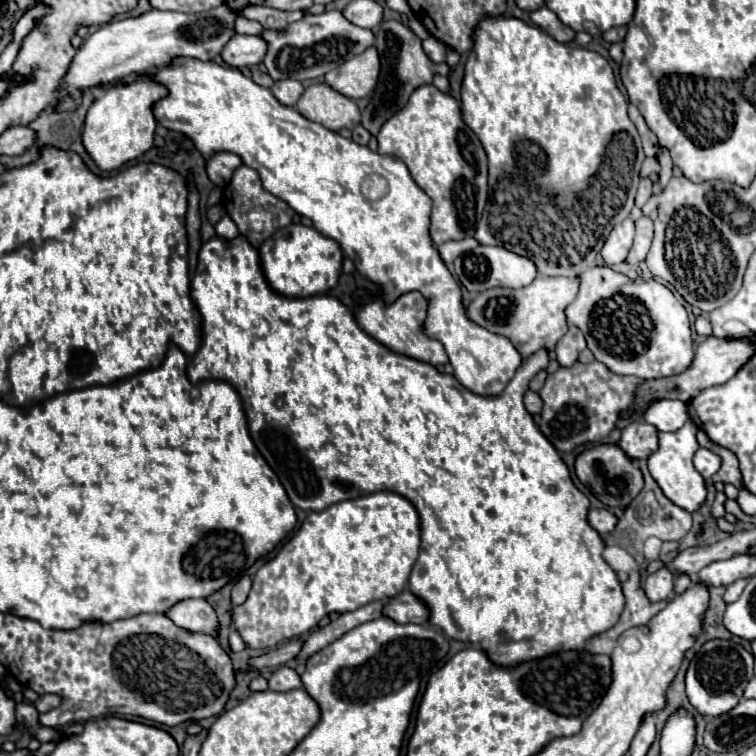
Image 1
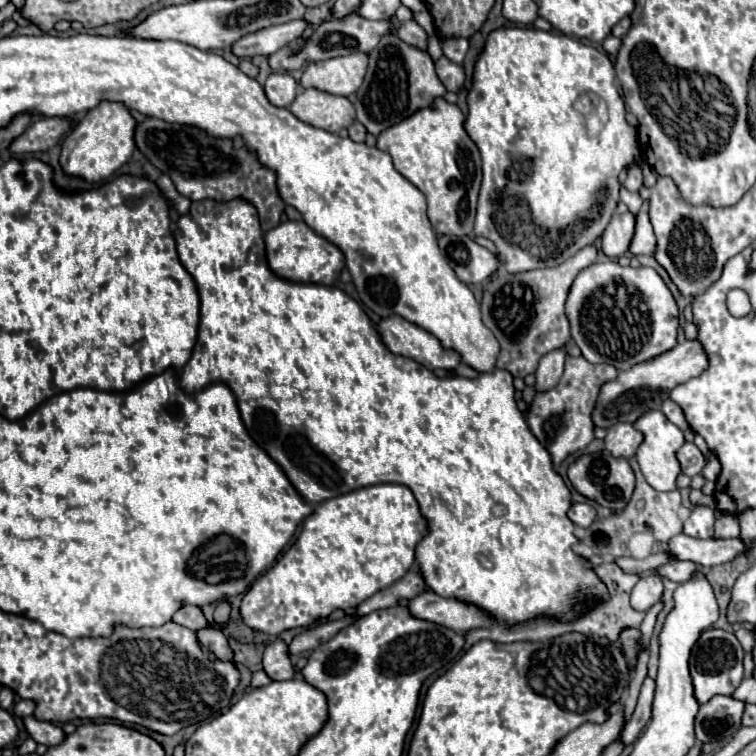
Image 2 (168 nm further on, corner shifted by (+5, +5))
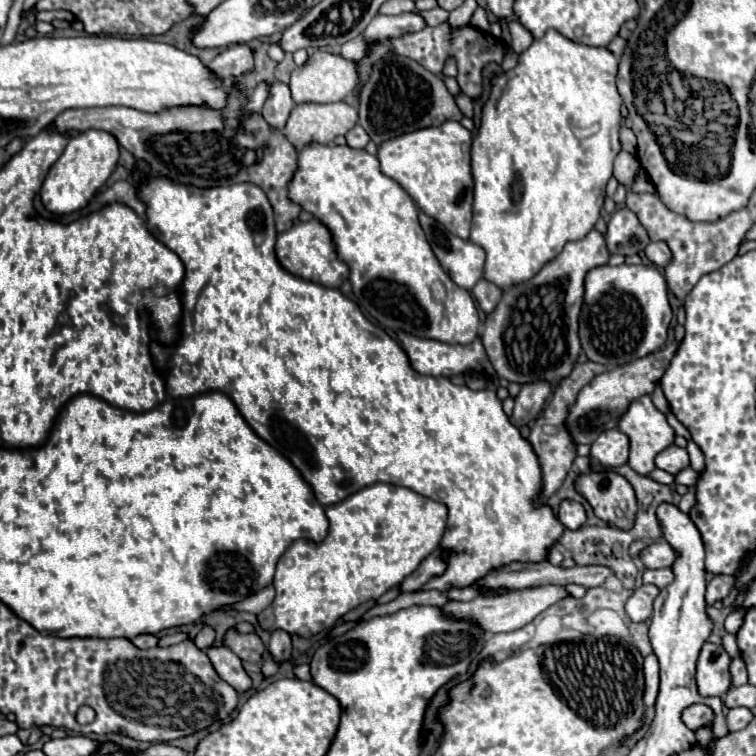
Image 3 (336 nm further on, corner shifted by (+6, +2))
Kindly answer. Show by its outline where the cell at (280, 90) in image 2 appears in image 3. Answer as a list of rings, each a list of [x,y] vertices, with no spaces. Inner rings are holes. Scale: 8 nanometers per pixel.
[[[274,82],[274,84],[270,86],[266,104],[264,104],[264,108],[262,108],[264,120],[266,120],[270,126],[282,130],[282,128],[286,126],[286,120],[288,120],[292,108],[294,108],[294,100],[292,100],[292,94],[290,94],[288,84],[284,84],[284,82]]]

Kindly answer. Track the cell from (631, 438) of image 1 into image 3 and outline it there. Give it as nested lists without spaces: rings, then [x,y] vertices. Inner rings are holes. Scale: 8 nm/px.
[[[616,428],[602,432],[592,442],[592,450],[590,450],[590,456],[606,468],[624,466],[628,462],[628,454],[630,454],[630,440],[626,434],[622,434]]]

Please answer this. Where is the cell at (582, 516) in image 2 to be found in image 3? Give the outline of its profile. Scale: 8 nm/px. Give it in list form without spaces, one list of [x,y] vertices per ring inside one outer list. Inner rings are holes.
[[[564,500],[560,504],[560,510],[558,510],[558,520],[568,528],[568,530],[578,530],[580,526],[584,526],[586,522],[586,510],[582,504],[578,502],[570,502],[570,500]]]

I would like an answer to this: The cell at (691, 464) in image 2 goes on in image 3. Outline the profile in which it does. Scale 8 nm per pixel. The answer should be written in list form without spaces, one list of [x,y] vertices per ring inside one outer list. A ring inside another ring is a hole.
[[[674,444],[672,448],[666,448],[664,452],[660,452],[660,456],[656,456],[656,466],[660,470],[666,470],[666,472],[670,472],[670,474],[676,476],[680,470],[684,470],[684,468],[690,466],[688,450]]]

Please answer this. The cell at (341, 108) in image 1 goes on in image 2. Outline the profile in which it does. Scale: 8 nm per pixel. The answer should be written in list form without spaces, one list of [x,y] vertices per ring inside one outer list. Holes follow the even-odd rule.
[[[301,89],[289,111],[303,123],[329,133],[339,133],[355,121],[355,109],[347,97],[317,89]]]

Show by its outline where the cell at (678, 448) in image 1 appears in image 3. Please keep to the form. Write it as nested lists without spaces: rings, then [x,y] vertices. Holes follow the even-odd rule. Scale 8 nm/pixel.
[[[642,396],[640,400],[634,400],[634,402],[630,404],[628,412],[620,418],[618,428],[630,438],[630,460],[628,460],[630,468],[636,470],[640,476],[646,476],[646,478],[648,478],[650,472],[656,468],[656,466],[654,466],[654,458],[656,458],[662,450],[666,450],[668,446],[672,446],[672,444],[674,444],[674,438],[676,438],[676,434],[674,434],[674,430],[670,428],[666,416],[664,416],[660,410],[656,410],[656,406],[652,404],[650,396]]]

